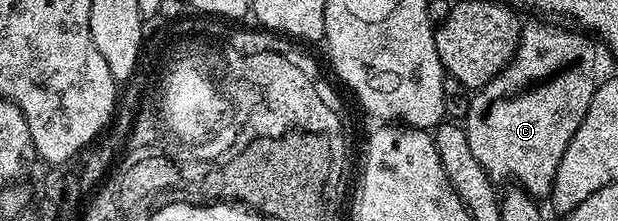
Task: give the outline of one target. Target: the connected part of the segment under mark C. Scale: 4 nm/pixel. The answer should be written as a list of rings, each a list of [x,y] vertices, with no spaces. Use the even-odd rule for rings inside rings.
[[[534,18],[531,24],[523,23],[518,49],[509,64],[502,69],[501,74],[492,77],[471,95],[464,127],[472,155],[476,157],[476,162],[480,162],[480,166],[484,166],[491,180],[510,180],[506,182],[513,182],[531,196],[546,198],[554,187],[560,158],[564,158],[564,150],[568,150],[572,134],[580,130],[580,122],[584,122],[584,114],[588,114],[588,106],[594,97],[600,75],[595,41],[585,31],[573,27],[561,28],[558,22],[541,24],[538,20],[541,19]]]

